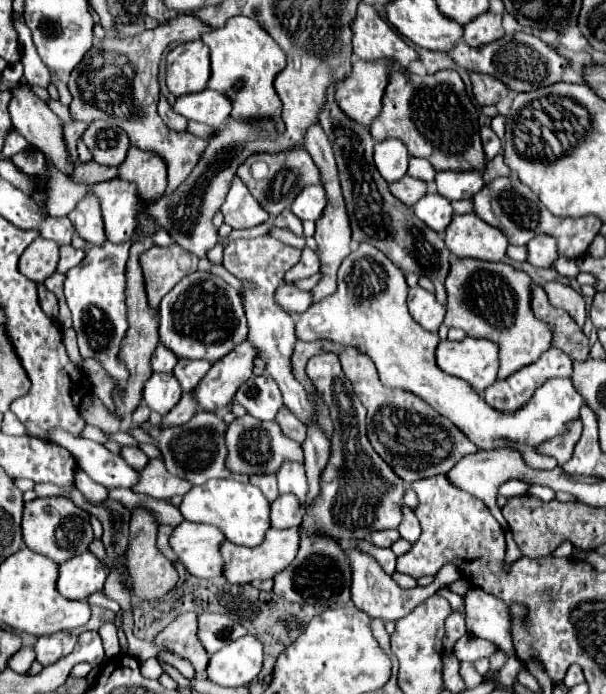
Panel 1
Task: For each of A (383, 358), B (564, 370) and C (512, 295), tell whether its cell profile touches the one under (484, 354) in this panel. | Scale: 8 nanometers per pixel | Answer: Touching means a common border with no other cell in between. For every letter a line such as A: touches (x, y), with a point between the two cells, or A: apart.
A: touches (451, 374)
B: touches (489, 386)
C: touches (495, 345)

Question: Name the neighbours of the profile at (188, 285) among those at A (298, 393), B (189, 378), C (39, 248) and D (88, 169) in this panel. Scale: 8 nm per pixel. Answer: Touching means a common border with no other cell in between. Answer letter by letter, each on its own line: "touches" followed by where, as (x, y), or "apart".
A: touches (245, 319)
B: touches (196, 359)
C: apart
D: apart

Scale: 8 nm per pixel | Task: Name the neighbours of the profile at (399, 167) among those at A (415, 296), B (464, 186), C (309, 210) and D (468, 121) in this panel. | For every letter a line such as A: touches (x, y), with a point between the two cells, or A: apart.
A: apart
B: apart
C: apart
D: touches (404, 145)

